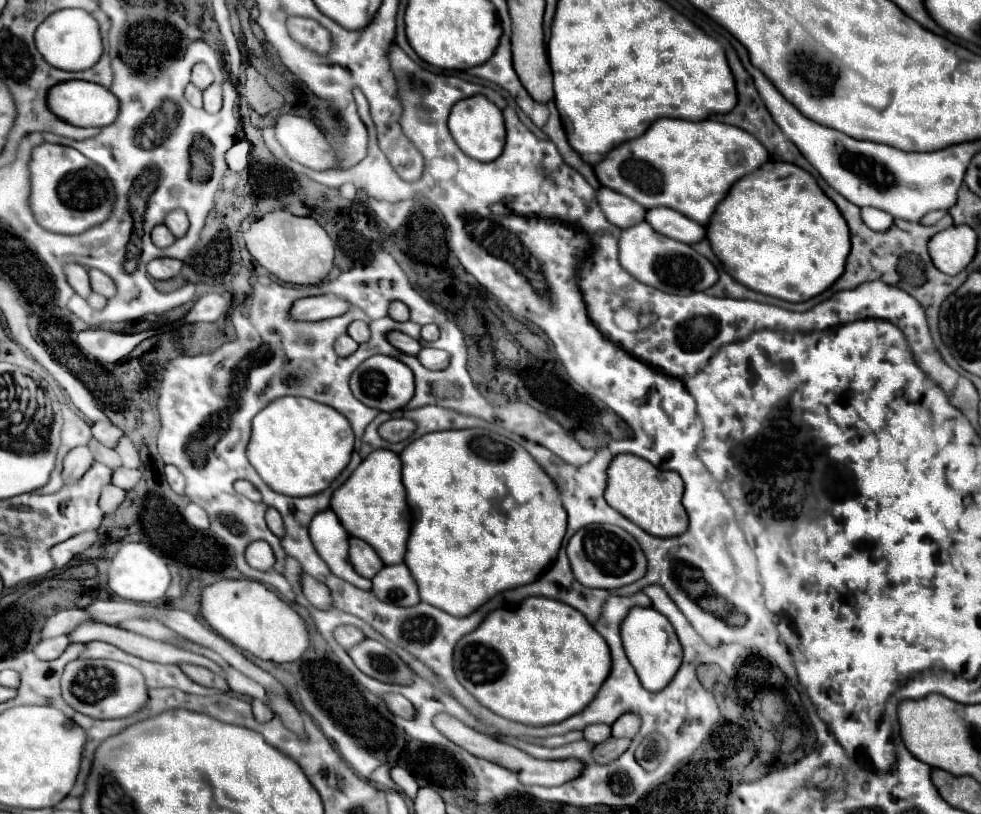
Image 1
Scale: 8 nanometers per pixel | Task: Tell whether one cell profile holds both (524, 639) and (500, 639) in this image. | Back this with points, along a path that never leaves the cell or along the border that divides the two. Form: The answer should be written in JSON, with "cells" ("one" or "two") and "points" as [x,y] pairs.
{"cells":"one","points":[[513,638]]}

